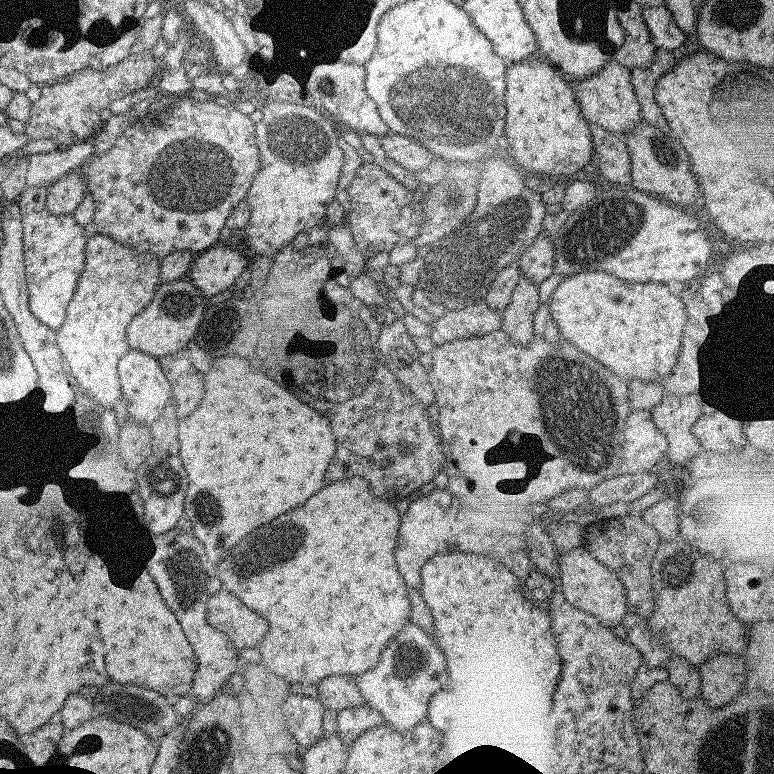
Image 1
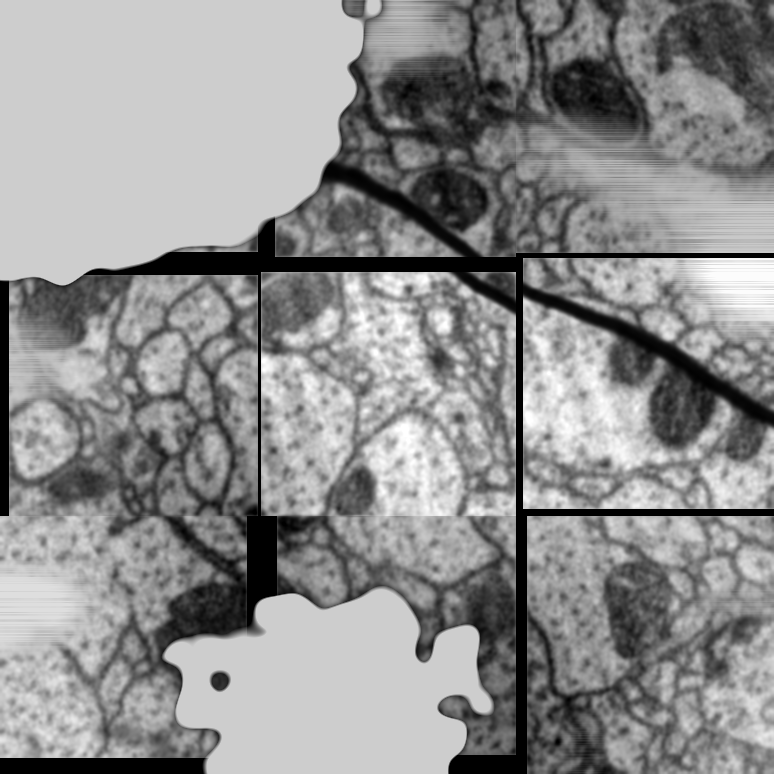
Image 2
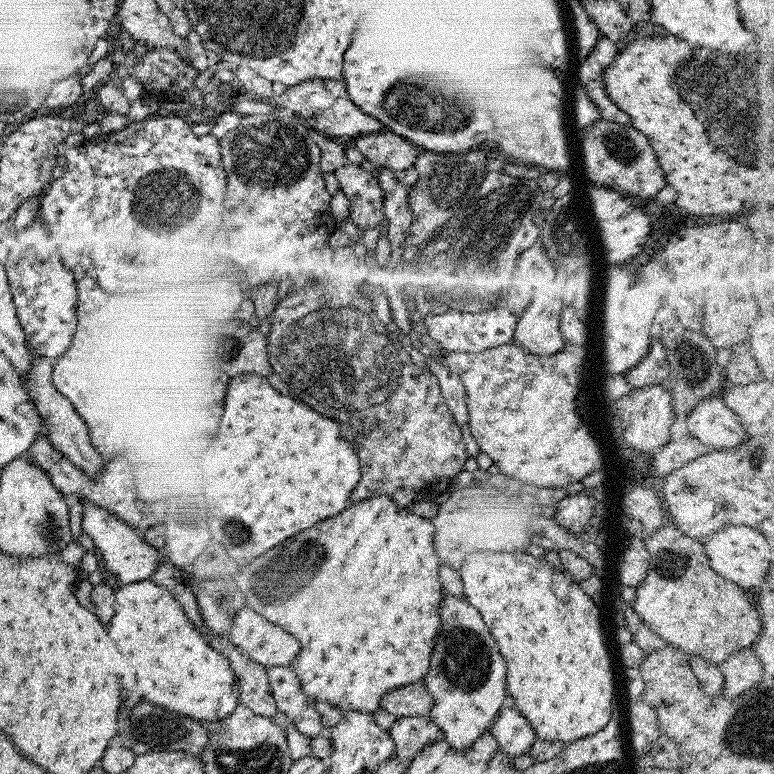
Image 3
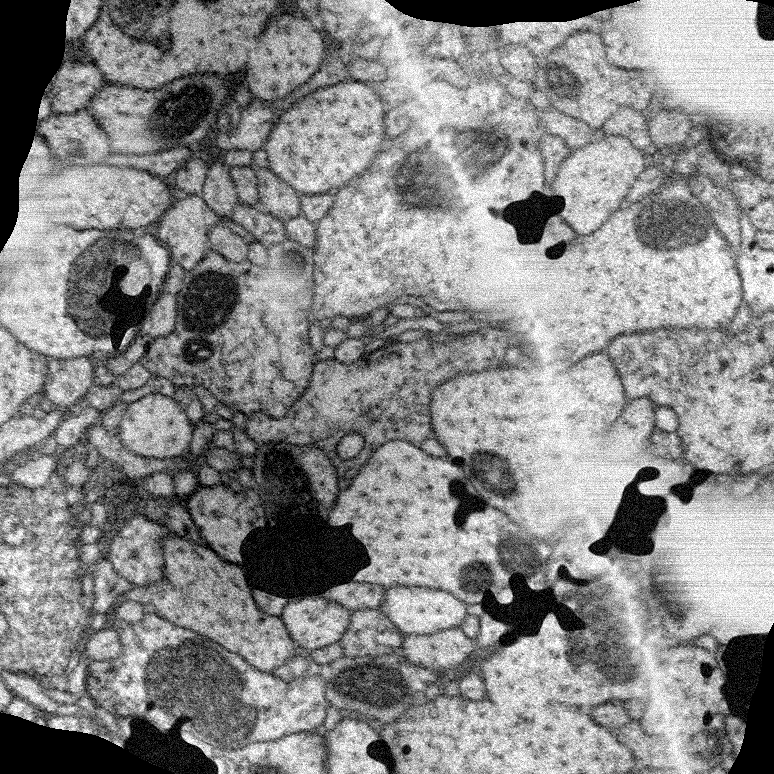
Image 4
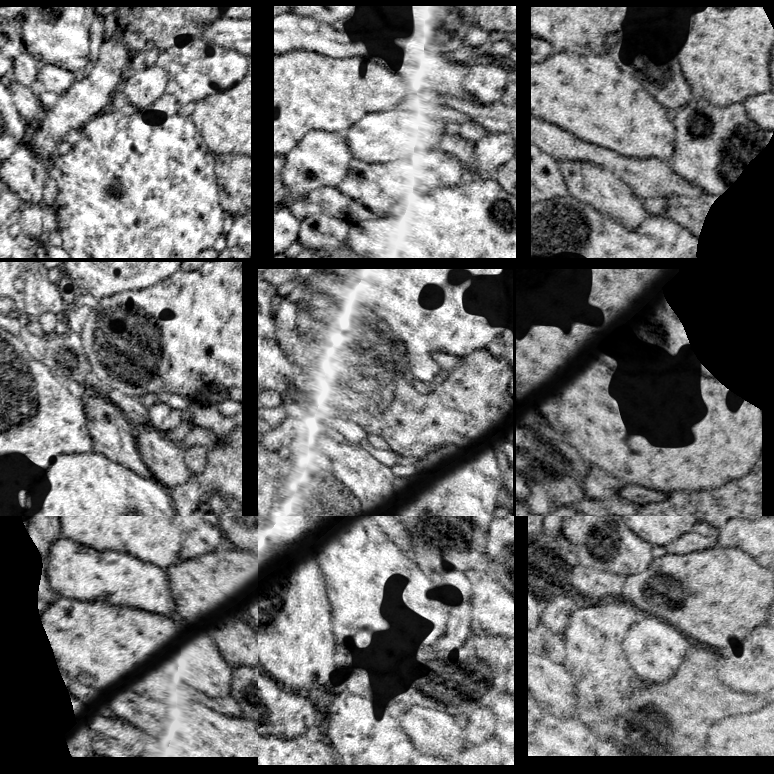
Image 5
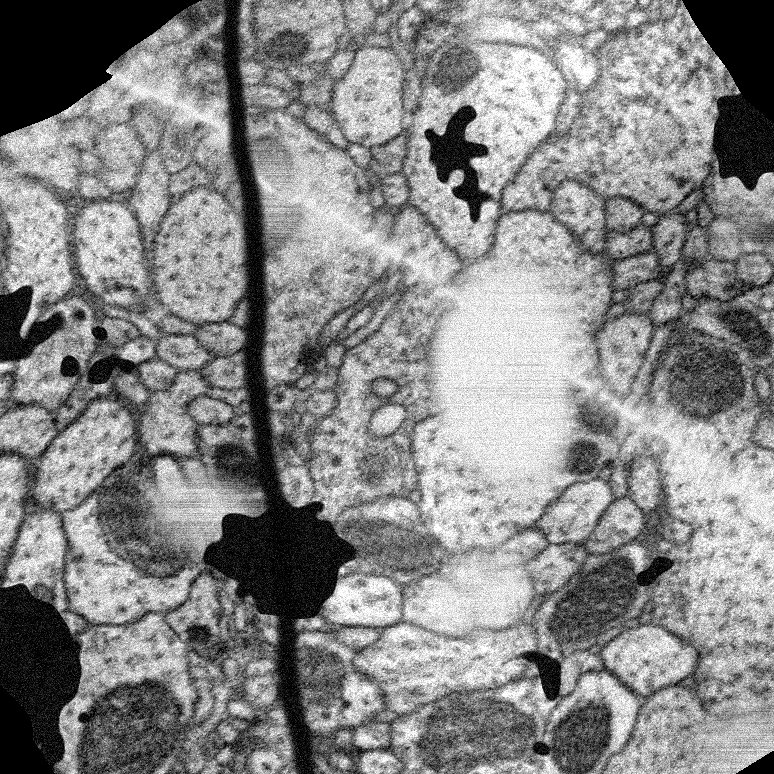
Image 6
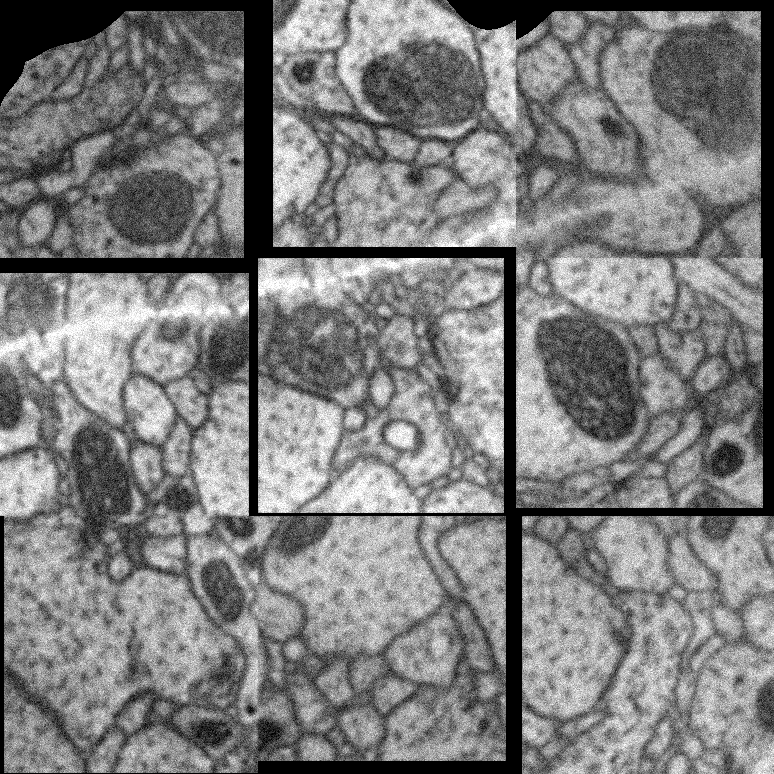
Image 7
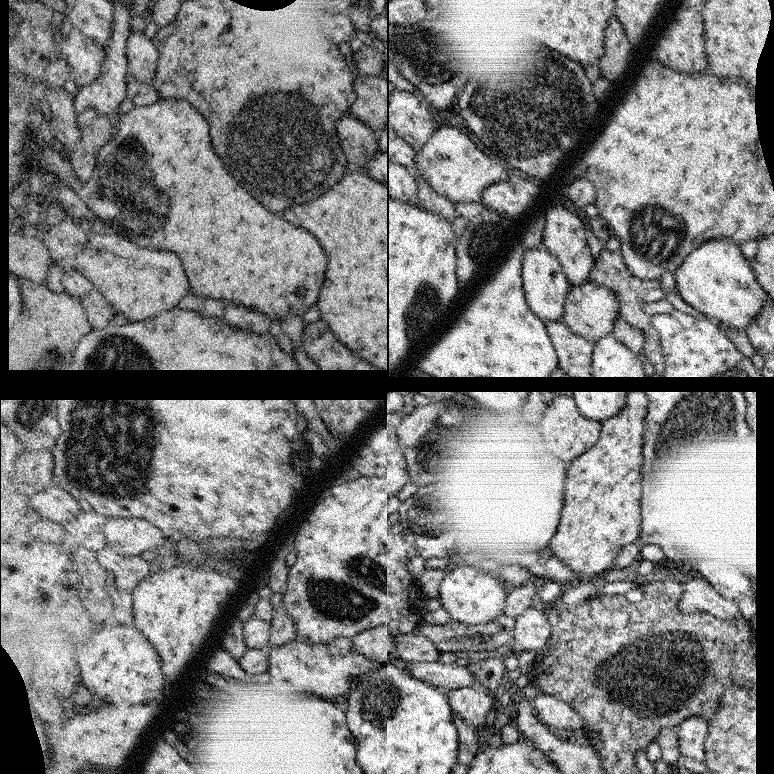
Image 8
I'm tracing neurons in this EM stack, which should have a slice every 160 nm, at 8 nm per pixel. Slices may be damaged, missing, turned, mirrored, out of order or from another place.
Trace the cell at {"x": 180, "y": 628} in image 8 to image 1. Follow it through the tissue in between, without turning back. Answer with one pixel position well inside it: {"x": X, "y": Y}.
{"x": 634, "y": 329}

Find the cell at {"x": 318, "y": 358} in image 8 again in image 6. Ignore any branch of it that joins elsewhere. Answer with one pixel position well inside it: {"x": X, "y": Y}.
{"x": 349, "y": 469}

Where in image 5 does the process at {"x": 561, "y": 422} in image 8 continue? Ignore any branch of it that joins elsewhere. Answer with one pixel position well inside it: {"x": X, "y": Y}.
{"x": 320, "y": 160}

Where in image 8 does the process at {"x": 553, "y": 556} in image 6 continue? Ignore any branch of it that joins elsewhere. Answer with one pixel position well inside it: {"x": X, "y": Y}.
{"x": 590, "y": 309}

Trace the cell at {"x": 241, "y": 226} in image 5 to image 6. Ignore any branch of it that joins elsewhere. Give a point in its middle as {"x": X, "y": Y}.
{"x": 371, "y": 601}

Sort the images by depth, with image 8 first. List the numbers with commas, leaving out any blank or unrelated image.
8, 2, 4, 6, 7, 1, 3, 5

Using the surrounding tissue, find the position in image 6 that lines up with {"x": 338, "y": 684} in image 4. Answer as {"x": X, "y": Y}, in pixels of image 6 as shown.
{"x": 561, "y": 628}

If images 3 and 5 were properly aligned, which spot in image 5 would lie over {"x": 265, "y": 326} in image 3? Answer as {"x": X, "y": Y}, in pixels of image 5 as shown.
{"x": 287, "y": 276}

